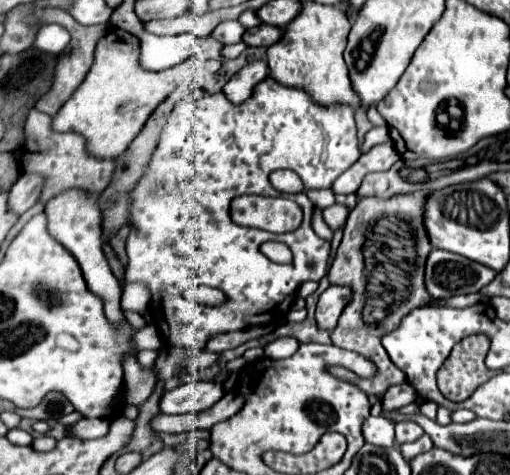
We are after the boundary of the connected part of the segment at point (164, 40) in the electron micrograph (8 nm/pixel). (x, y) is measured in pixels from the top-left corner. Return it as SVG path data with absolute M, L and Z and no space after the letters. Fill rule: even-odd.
M146 33L142 41L142 53L140 53L140 63L148 71L164 71L168 67L174 67L182 63L184 59L196 55L200 61L210 61L216 59L224 63L226 59L222 57L222 43L216 41L212 35L206 39L196 37L192 33L180 33L172 37L158 37Z

